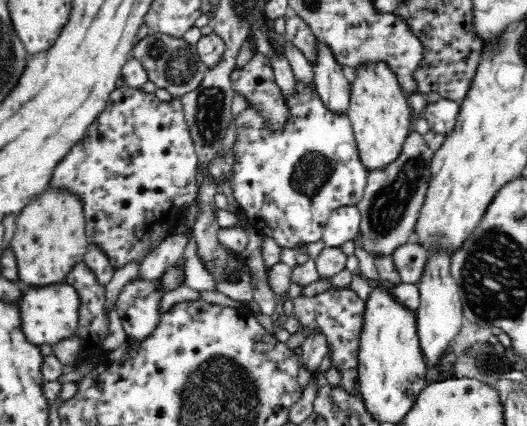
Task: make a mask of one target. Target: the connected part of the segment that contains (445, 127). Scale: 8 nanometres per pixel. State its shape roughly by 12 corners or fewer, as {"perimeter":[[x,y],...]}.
{"perimeter":[[440,98],[421,117],[447,135],[457,126],[461,101]]}

